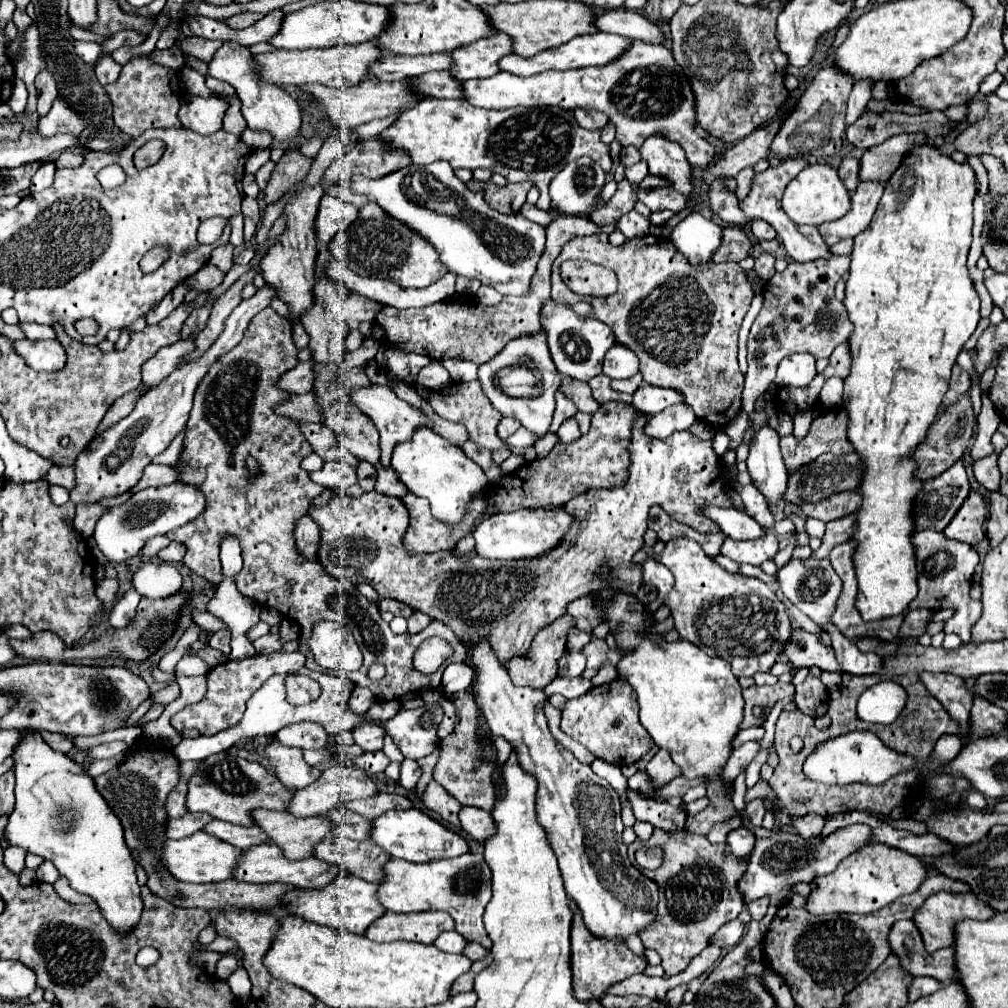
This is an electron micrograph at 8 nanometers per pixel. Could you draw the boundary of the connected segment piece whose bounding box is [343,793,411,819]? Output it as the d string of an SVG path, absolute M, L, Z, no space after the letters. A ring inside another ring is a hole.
M377 793L371 799L357 799L351 803L343 803L343 807L363 815L365 819L375 819L389 809L411 809L411 801L407 797L395 795L395 793L391 793L391 795L389 793Z

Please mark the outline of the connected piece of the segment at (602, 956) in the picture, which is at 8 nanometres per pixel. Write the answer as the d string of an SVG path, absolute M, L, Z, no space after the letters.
M569 899L569 907L573 911L573 923L571 923L571 973L573 973L573 995L579 1001L591 1001L599 999L613 983L623 981L635 973L643 973L647 967L647 959L641 955L635 955L625 943L611 943L611 939L599 939L597 935L591 935L587 931L579 907Z

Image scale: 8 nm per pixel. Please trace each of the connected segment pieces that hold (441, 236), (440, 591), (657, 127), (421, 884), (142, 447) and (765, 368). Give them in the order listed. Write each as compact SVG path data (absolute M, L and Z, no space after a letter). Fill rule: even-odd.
M435 161L427 167L423 167L425 173L433 175L443 185L447 185L453 193L463 197L467 207L473 213L477 213L483 219L483 223L489 223L489 227L483 225L483 235L481 235L471 221L463 221L463 219L457 219L451 215L431 211L419 199L413 199L413 197L417 197L417 193L411 189L413 171L415 171L413 167L405 167L405 169L399 169L391 175L377 179L377 181L355 177L351 181L351 191L367 195L371 201L379 203L379 207L383 207L391 217L401 219L411 229L421 233L437 249L443 265L449 271L469 277L469 279L479 279L483 285L491 285L493 289L497 289L503 295L525 295L529 291L529 279L533 277L537 261L545 247L545 227L525 219L523 215L501 215L499 211L491 209L485 203L481 193L471 193L465 187L465 183L455 177L449 163ZM487 235L489 235L489 239L487 239ZM487 243L491 243L491 247L487 247Z
M639 415L633 425L627 485L611 491L591 489L565 503L563 509L575 523L569 527L563 543L555 551L539 555L539 559L503 563L457 553L411 555L403 547L403 535L409 527L407 507L397 497L371 491L361 497L337 493L323 507L309 507L307 515L321 527L317 561L339 581L347 579L353 585L359 581L369 583L381 597L397 599L431 619L443 621L469 649L487 639L499 663L507 667L507 659L527 657L537 631L567 613L571 601L607 585L623 589L627 595L639 591L641 567L635 567L631 557L643 547L647 515L653 505L659 505L671 519L699 533L719 531L713 521L699 515L699 507L705 505L731 507L725 493L729 479L723 475L711 441L701 441L689 431L675 433L663 441L651 439L643 433L645 423L647 417ZM601 565L609 565L611 581L599 581Z
M633 41L631 51L627 55L621 55L615 59L615 63L607 63L607 67L585 67L585 69L574 69L566 71L545 71L537 73L531 77L517 77L511 73L499 73L491 75L487 79L471 79L463 83L463 93L465 101L483 107L483 109L509 109L509 107L543 107L543 105L557 105L561 109L573 109L573 107L589 107L589 109L599 109L607 113L609 121L617 129L617 141L621 145L635 145L641 147L643 141L649 135L661 133L673 141L677 141L685 153L687 161L693 167L707 167L715 159L715 147L709 145L705 139L697 137L693 131L695 123L695 99L689 81L685 79L683 71L675 63L673 55L669 49L663 45L653 45L653 43L643 43L643 41Z
M463 853L455 859L409 863L403 859L389 859L383 867L383 881L377 889L377 899L387 911L407 913L401 909L427 909L445 911L455 921L455 931L469 943L479 943L491 949L491 939L483 927L483 911L491 899L491 871L483 859L483 853Z
M271 287L259 289L251 299L241 301L235 311L225 321L225 331L219 335L219 339L195 361L175 369L167 379L163 379L157 387L147 391L135 405L135 409L121 419L115 427L101 433L99 439L93 439L85 451L75 461L75 489L71 491L71 501L77 503L99 503L105 497L117 497L127 493L137 485L137 481L143 475L143 469L151 463L151 459L159 453L163 453L173 437L185 429L185 423L189 419L195 387L201 383L203 375L209 371L211 363L237 347L243 339L243 333L249 325L249 321L269 305L269 301L275 297L275 291Z
M833 255L831 259L815 259L811 263L795 263L791 261L783 273L775 273L771 277L771 283L763 285L763 307L751 327L749 339L747 339L747 363L749 371L745 375L745 389L743 389L743 411L751 413L755 409L755 401L765 393L767 385L773 381L773 375L777 371L777 365L783 357L807 351L813 357L829 357L833 349L841 343L845 343L851 335L851 323L847 319L847 311L841 301L835 299L835 283L841 279L841 275L849 269L849 257Z

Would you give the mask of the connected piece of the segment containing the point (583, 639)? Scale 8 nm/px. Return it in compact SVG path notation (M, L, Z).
M573 627L567 635L567 649L569 651L581 651L587 643L591 641L591 635L585 631L579 631L577 627Z

